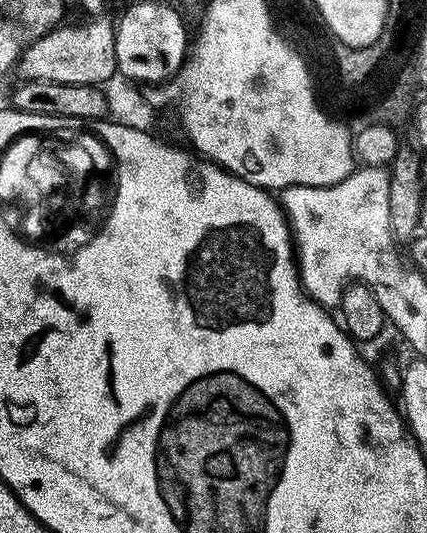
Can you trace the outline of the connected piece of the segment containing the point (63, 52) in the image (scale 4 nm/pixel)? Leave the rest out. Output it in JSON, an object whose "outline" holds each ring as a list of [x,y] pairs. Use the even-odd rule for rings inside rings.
{"outline":[[[95,17],[84,25],[60,24],[48,33],[36,36],[31,46],[22,50],[17,62],[17,73],[23,81],[48,81],[49,83],[81,83],[102,86],[117,73],[114,20]]]}

